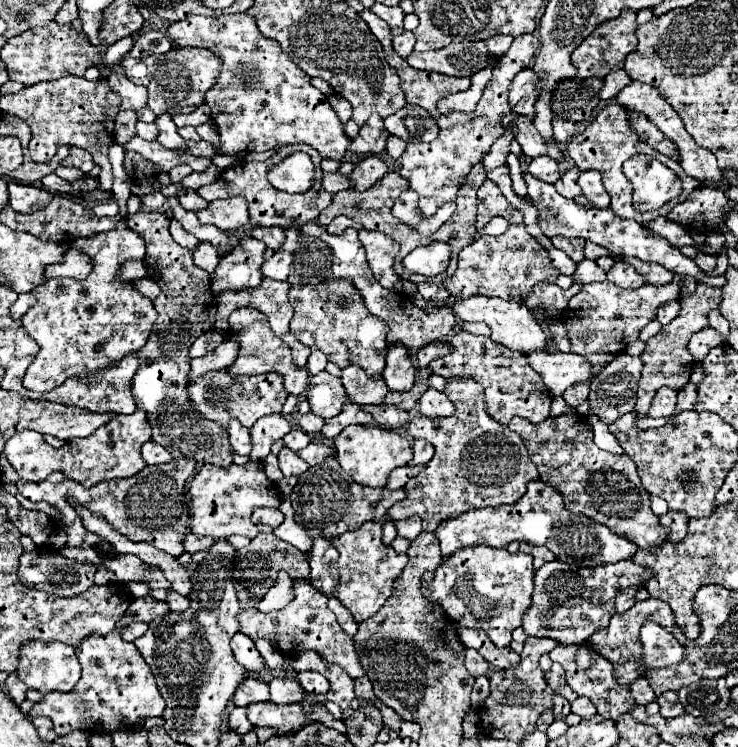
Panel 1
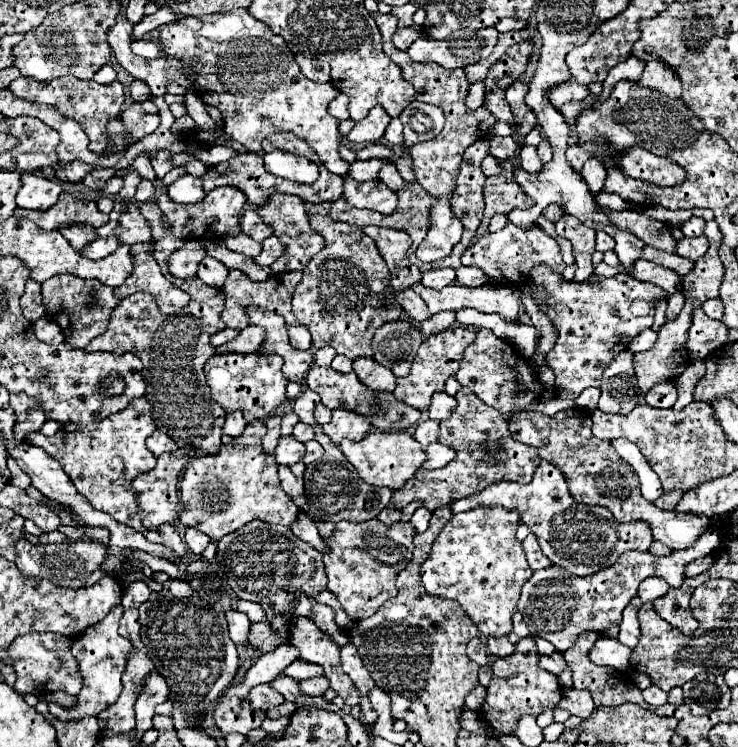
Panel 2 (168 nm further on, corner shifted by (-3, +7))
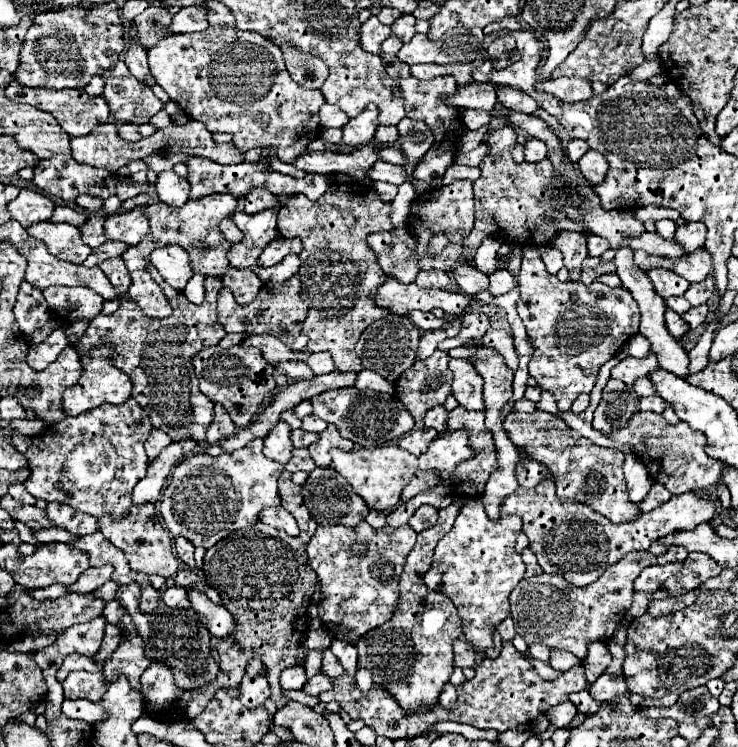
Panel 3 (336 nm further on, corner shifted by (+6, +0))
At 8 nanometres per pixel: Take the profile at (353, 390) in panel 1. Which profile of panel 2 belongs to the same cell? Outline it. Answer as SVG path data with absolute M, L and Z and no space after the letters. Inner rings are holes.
M357 357L353 361L353 371L363 385L369 385L371 391L395 391L395 375L371 357Z

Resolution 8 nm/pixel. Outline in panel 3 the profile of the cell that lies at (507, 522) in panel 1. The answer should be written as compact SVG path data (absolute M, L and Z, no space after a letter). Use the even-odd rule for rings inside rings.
M544 480L536 488L518 488L504 500L500 512L502 516L516 514L522 518L522 532L528 536L530 548L544 572L562 574L572 586L588 586L596 582L608 566L622 560L624 554L632 550L648 550L652 542L668 536L670 532L690 530L702 522L712 520L716 504L688 492L682 496L672 496L666 504L650 512L638 512L638 518L632 522L612 524L590 506L556 496L554 482Z

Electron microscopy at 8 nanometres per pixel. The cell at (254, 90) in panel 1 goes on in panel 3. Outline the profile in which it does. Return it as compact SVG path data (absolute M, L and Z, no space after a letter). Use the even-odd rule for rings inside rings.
M222 26L192 34L172 34L148 50L148 64L156 82L188 118L202 122L212 134L230 132L234 136L232 142L236 148L250 150L272 146L282 162L292 162L298 152L302 152L320 134L318 110L324 104L322 92L306 90L304 86L296 84L284 68L280 48L258 32L242 32L238 28Z

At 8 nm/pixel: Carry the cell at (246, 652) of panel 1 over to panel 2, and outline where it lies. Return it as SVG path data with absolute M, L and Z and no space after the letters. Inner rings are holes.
M227 611L227 623L229 623L229 635L233 643L245 645L249 637L249 627L251 627L251 621L247 619L247 615L239 611Z

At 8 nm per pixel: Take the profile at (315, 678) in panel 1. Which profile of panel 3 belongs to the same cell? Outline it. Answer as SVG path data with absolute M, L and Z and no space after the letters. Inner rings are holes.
M292 666L286 668L280 674L280 684L284 690L300 690L306 684L306 674L304 674L304 666Z

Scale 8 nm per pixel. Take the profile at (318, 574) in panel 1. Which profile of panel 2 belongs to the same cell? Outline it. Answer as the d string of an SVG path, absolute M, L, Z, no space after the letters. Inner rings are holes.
M299 511L299 515L297 515L295 523L291 525L291 529L293 529L293 533L295 533L301 541L307 541L307 543L313 545L315 549L319 549L319 553L327 553L327 543L325 543L325 539L319 535L315 521L309 519L303 511Z

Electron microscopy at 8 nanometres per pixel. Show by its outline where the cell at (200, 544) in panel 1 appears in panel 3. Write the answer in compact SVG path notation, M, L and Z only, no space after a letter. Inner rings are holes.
M176 538L176 552L180 556L180 560L188 566L188 568L196 568L194 564L194 546L186 540L186 538Z

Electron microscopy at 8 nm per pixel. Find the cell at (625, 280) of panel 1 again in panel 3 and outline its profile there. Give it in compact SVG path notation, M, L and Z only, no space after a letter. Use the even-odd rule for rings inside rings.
M658 268L658 270L650 270L648 276L652 278L654 282L654 288L656 292L666 300L670 296L682 296L686 292L686 288L690 288L690 282L686 282L682 276L670 272L670 270L664 270L664 268Z

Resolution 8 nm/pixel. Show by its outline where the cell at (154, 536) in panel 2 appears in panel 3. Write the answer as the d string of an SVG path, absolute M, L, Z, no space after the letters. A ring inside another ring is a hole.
M128 398L124 404L103 403L98 408L92 408L90 412L84 412L76 418L68 416L58 424L52 424L50 428L46 428L44 432L48 434L28 438L28 436L16 436L14 432L12 446L18 452L22 452L22 456L26 456L30 464L30 478L26 478L24 486L32 496L46 502L62 502L80 512L92 514L100 524L100 532L126 554L132 570L170 578L178 572L178 558L172 552L170 532L158 520L158 514L154 508L140 508L132 504L132 490L138 484L138 480L146 476L146 468L148 468L144 440L148 438L150 430L152 430L152 424L148 416L142 412L142 408L134 398Z

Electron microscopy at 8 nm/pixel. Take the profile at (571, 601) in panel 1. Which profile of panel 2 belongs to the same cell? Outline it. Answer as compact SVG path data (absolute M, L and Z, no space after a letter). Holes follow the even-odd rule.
M709 527L691 547L683 551L673 551L669 557L655 557L649 551L627 551L615 565L597 571L591 577L575 577L559 565L535 571L531 579L521 589L519 613L523 615L531 635L543 637L555 645L557 651L567 651L573 647L575 639L583 631L605 631L609 625L621 621L621 613L637 595L637 587L647 577L663 577L671 587L683 583L683 569L707 553L719 547L719 527Z

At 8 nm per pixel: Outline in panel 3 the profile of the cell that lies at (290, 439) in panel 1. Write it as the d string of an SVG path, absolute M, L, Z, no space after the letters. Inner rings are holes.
M292 430L292 444L294 444L294 448L308 448L314 442L318 442L318 434L304 432L304 430Z

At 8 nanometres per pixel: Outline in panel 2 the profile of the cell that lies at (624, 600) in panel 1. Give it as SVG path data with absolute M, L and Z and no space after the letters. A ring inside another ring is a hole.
M635 597L635 599L627 605L627 609L625 609L625 613L623 613L623 621L621 621L621 625L619 625L621 631L619 631L619 637L617 637L617 639L619 639L623 645L627 645L627 647L635 647L637 641L639 641L640 625L637 613L642 604L641 599Z

